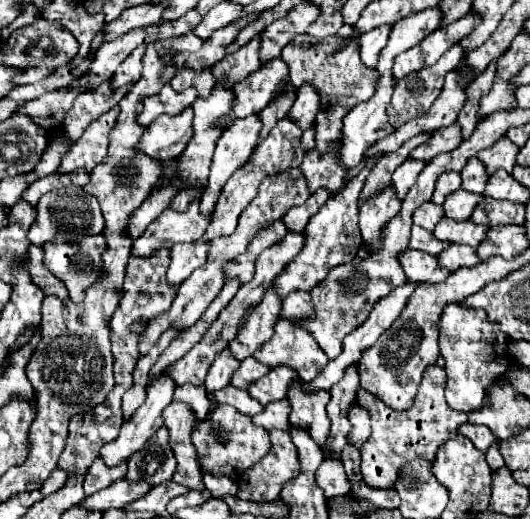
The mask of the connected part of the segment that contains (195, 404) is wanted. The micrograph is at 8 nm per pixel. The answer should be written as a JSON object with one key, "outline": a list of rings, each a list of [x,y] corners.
{"outline":[[[190,383],[180,385],[174,391],[174,399],[176,401],[186,401],[194,409],[196,417],[200,417],[200,419],[204,419],[210,411],[210,401],[206,397],[204,385],[190,385]]]}

